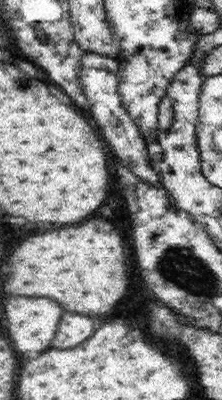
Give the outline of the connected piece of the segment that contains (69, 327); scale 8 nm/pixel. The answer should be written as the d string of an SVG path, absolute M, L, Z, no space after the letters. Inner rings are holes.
M68 312L60 324L62 326L60 326L60 332L56 334L54 348L62 348L62 350L80 346L96 332L96 320L90 316L84 316L84 314Z

